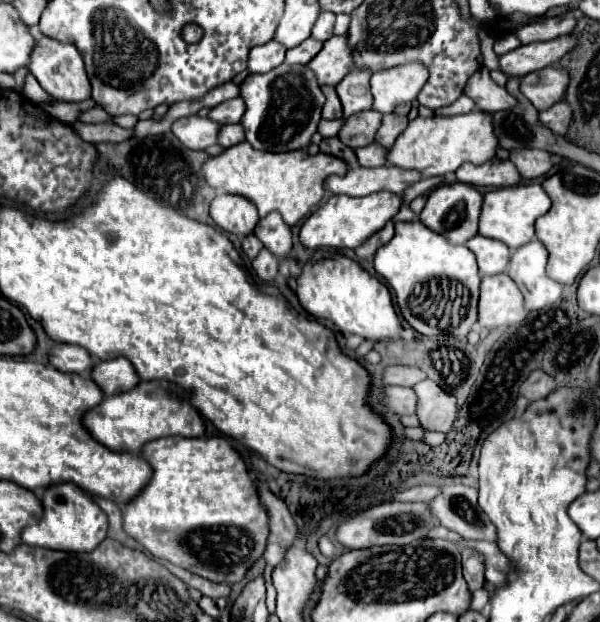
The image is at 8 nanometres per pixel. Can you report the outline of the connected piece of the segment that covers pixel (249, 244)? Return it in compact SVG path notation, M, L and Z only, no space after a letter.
M253 233L243 239L243 251L245 251L245 255L247 255L249 259L255 259L257 253L261 251L261 247L263 247L261 241L257 241L257 237L255 237Z

